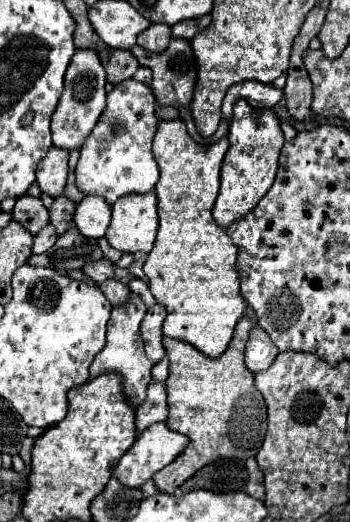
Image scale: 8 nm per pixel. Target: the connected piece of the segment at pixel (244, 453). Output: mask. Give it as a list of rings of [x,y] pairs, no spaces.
[[[241,317],[227,351],[215,359],[203,355],[185,341],[163,337],[163,347],[171,363],[171,375],[167,381],[167,425],[187,435],[191,443],[169,467],[161,469],[153,477],[159,491],[173,493],[175,487],[183,485],[215,459],[249,459],[257,455],[267,433],[267,405],[255,387],[255,373],[249,373],[243,363],[243,349],[251,327],[253,321],[249,317]]]

